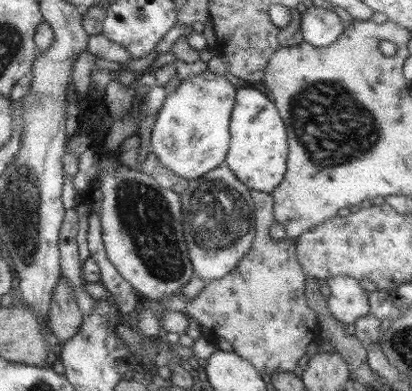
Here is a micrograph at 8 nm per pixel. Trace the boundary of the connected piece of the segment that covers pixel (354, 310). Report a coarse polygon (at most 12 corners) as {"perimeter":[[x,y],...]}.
{"perimeter":[[341,274],[325,279],[327,307],[338,322],[368,313],[368,293]]}

